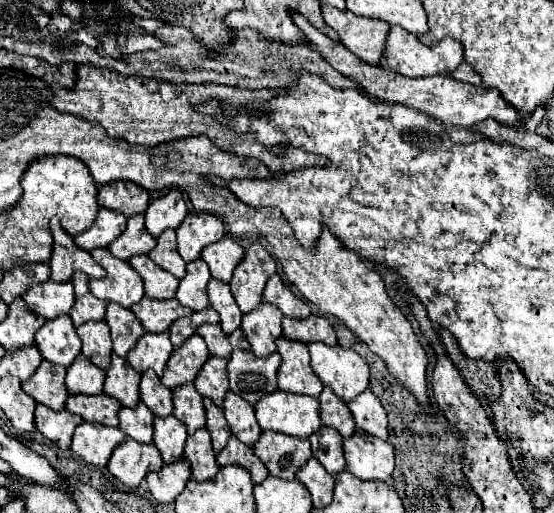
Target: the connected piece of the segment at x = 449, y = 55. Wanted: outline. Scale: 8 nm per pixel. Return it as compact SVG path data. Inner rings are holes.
M393 27L389 31L387 43L385 43L385 55L381 59L381 65L389 71L397 71L405 77L431 77L431 75L449 75L453 73L463 61L463 49L459 41L453 39L441 39L439 43L427 47L423 45L417 35L401 29L401 27Z

